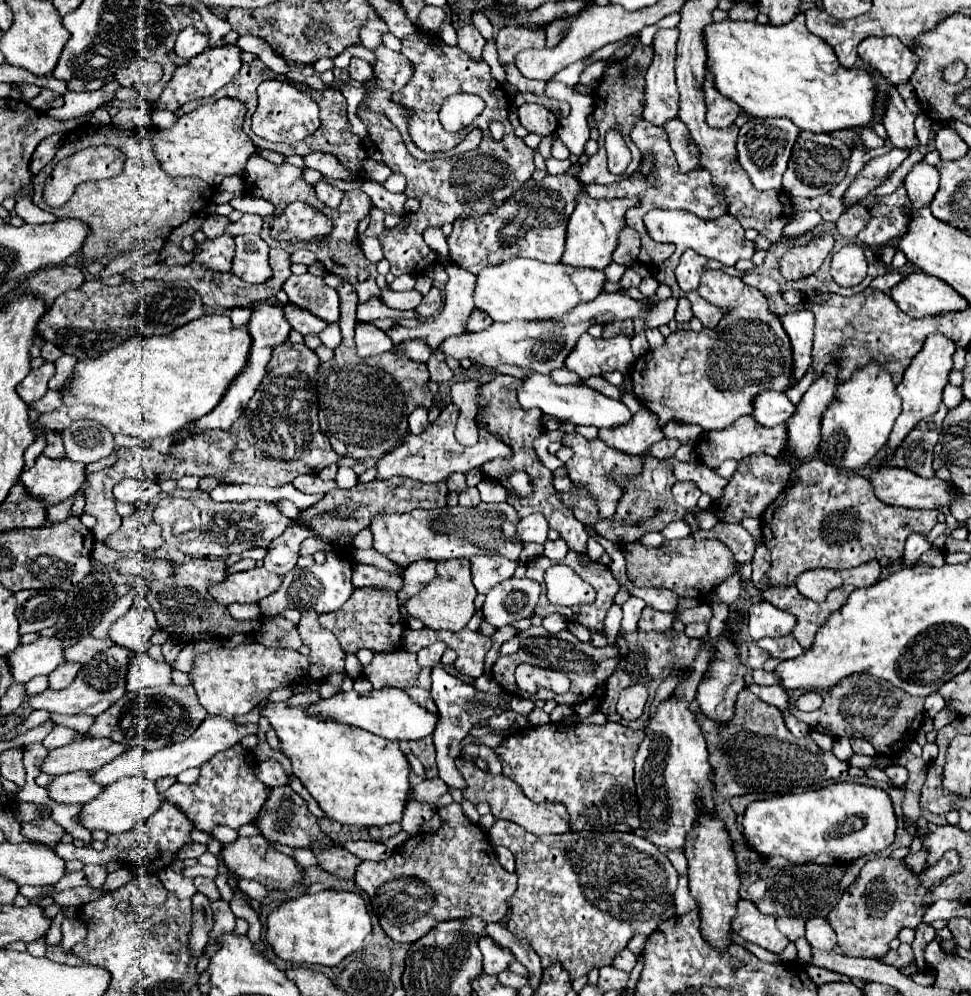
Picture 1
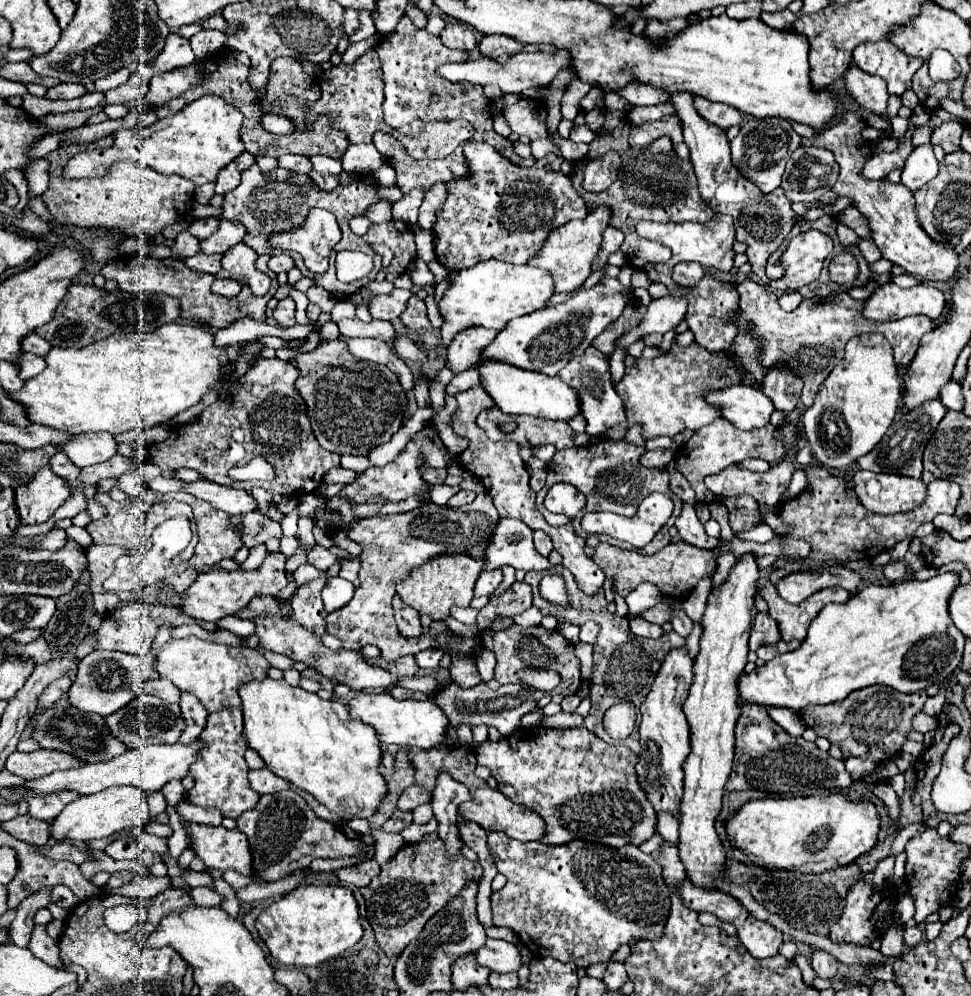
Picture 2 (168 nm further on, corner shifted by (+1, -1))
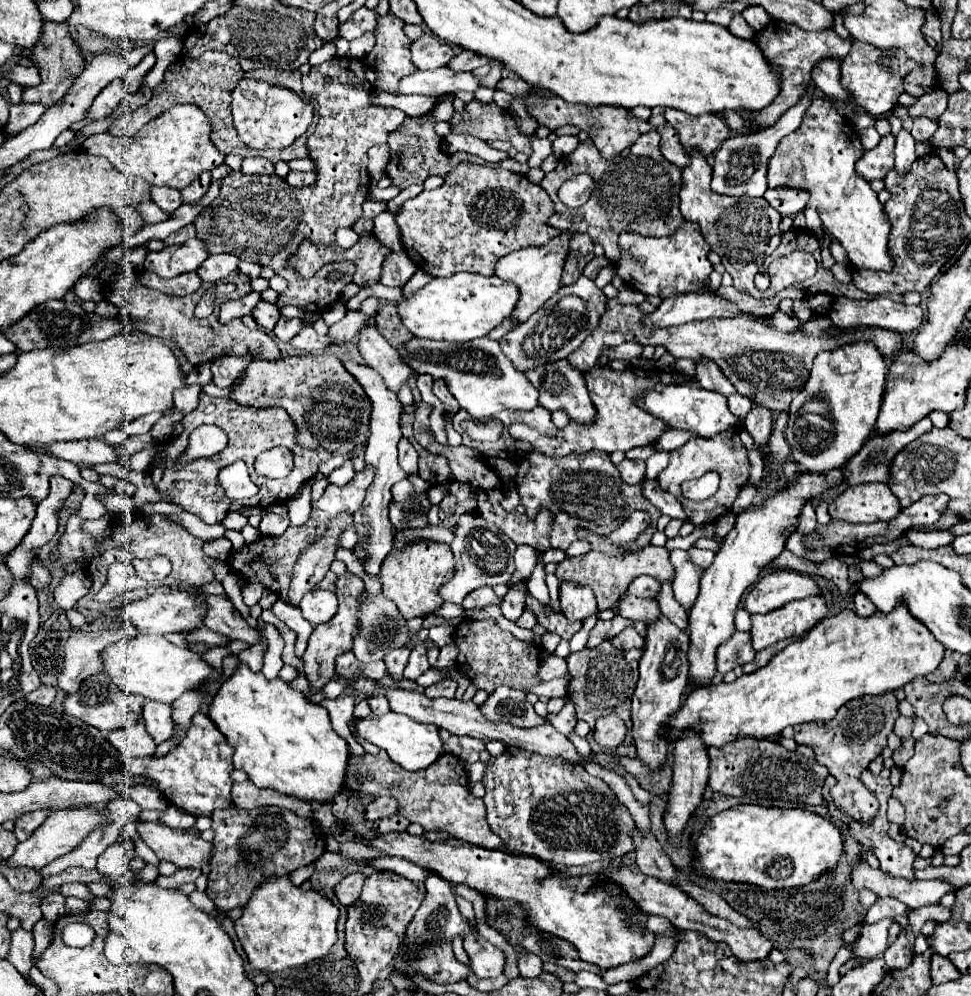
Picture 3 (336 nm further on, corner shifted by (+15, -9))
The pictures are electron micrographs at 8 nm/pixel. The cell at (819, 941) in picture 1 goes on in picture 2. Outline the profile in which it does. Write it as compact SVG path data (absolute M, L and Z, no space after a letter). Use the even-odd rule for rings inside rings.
M813 951L811 967L813 967L815 975L821 977L821 979L833 979L837 975L837 961L835 961L835 957L831 957L829 953L823 953L823 951Z

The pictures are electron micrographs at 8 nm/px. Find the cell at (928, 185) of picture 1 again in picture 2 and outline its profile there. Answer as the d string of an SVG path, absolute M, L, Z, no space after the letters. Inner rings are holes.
M927 143L927 145L915 147L913 153L907 157L907 163L901 173L901 183L907 189L915 191L925 183L929 183L935 175L937 175L937 159L933 155L931 143Z

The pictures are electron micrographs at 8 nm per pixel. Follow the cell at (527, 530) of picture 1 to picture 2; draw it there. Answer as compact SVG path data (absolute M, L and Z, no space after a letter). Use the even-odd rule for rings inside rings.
M499 519L499 525L495 527L495 533L491 535L491 541L487 543L487 553L483 557L483 571L491 571L491 569L501 569L503 565L511 565L513 569L523 569L523 571L549 571L553 569L553 565L549 563L549 559L541 557L535 547L533 547L533 531L523 525L523 521L519 519Z

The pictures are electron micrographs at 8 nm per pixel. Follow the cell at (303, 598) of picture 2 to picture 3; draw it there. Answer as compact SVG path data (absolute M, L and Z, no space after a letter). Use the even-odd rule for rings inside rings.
M341 515L329 523L329 531L315 541L297 561L293 569L293 579L291 579L291 589L289 589L289 605L299 607L299 601L305 593L315 589L315 585L325 577L329 571L331 561L335 559L335 549L341 531L351 523L349 515Z

